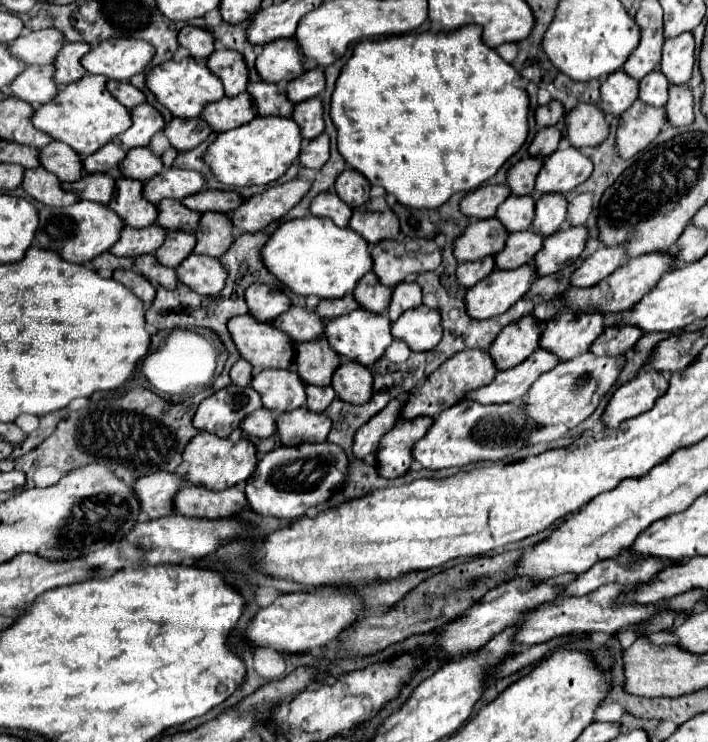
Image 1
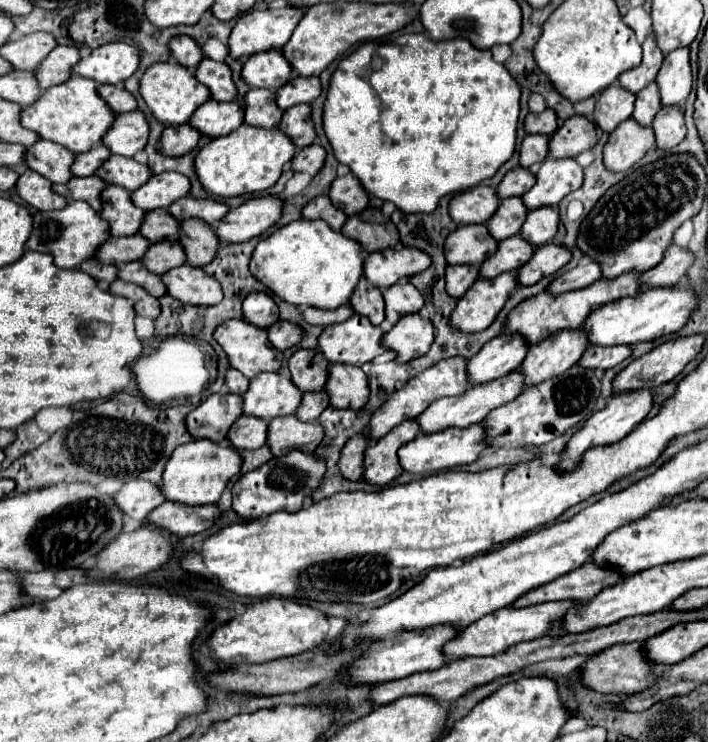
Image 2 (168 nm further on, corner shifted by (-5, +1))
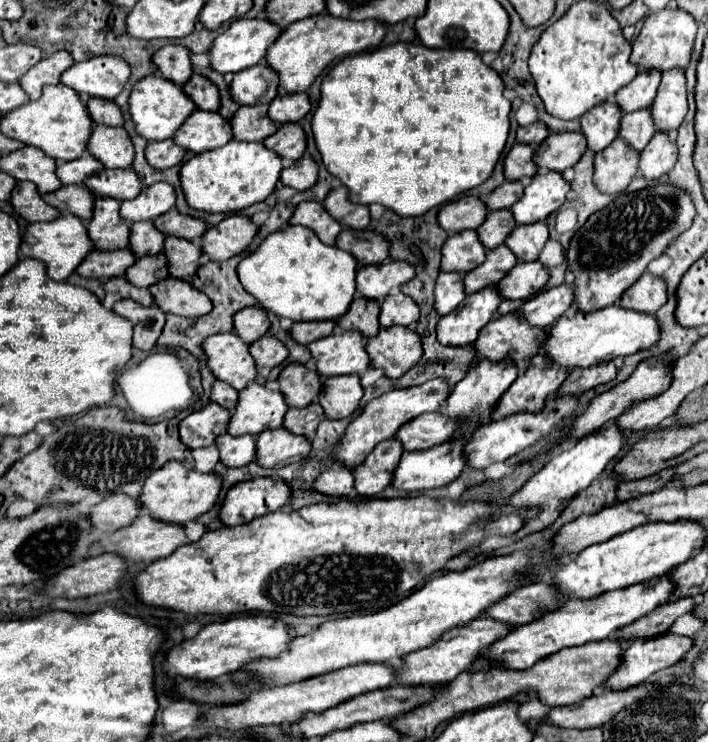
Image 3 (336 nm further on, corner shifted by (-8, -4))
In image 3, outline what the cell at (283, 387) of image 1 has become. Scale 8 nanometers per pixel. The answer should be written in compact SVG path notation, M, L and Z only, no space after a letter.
M251 382L239 392L239 404L229 422L231 436L261 434L269 428L281 428L289 406L281 392L273 392L263 384Z

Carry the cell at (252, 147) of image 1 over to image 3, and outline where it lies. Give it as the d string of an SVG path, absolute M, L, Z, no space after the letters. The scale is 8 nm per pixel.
M231 140L221 148L197 154L187 160L179 176L185 198L193 208L207 212L237 212L273 194L281 170L281 156L267 148L263 142Z

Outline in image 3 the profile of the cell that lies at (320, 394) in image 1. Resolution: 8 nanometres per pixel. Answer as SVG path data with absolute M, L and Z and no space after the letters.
M313 402L307 408L301 408L301 410L291 408L285 416L283 426L293 434L301 434L301 436L307 436L309 440L313 440L315 430L317 430L321 420L325 420L325 412L323 412L319 402Z

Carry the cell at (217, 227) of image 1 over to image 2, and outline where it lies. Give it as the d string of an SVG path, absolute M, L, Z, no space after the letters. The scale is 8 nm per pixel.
M186 219L180 223L180 245L186 253L186 263L194 267L208 265L218 251L218 237L214 229L200 219Z

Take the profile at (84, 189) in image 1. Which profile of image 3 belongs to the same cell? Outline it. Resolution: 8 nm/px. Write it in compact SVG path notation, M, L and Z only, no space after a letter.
M77 184L77 186L61 186L55 192L43 194L43 200L47 200L47 204L57 208L59 212L69 210L71 214L79 216L81 220L91 220L95 196L89 188L85 188L83 184Z

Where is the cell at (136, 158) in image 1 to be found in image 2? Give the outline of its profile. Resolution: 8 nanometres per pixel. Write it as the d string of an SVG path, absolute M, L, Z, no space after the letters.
M110 155L96 171L100 179L104 179L108 185L118 185L128 191L136 191L150 179L150 169L144 163L138 163L132 157L120 157Z

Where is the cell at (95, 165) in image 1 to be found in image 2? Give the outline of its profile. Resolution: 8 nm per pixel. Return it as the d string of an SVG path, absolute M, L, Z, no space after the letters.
M96 145L90 151L76 155L70 171L74 177L88 177L92 173L96 173L96 169L110 157L110 151L104 145Z

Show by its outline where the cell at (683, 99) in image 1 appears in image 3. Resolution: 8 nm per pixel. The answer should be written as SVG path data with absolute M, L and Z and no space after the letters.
M655 132L655 136L647 144L647 148L641 152L639 170L645 178L655 180L655 178L667 174L675 166L677 156L679 156L677 142L671 140L669 134L665 134L665 132Z

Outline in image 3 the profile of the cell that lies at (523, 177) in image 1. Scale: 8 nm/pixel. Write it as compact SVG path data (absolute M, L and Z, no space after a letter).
M507 180L499 188L495 188L489 198L485 200L487 208L491 210L501 210L501 208L511 208L521 196L523 196L523 184L519 180Z

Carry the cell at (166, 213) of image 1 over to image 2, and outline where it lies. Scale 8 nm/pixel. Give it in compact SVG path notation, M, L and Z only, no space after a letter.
M154 209L144 215L144 221L140 225L140 235L144 235L150 243L160 243L162 239L178 239L180 223L172 219L172 215L166 209Z

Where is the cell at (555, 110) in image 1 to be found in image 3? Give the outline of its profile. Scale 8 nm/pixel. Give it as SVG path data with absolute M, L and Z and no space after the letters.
M533 122L529 126L521 126L517 130L517 142L539 146L549 136L549 128L543 122Z

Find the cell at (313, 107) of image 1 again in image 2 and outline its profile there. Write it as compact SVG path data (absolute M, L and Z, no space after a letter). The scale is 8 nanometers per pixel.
M296 105L284 111L282 121L278 123L278 129L286 133L298 149L312 145L316 139L316 133L310 121L310 105Z

